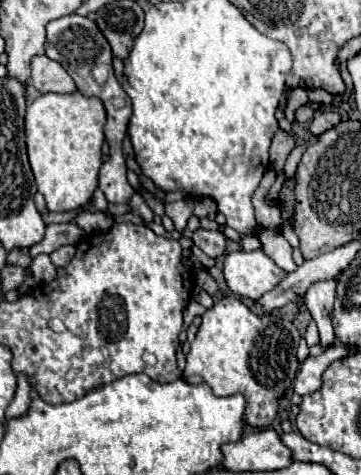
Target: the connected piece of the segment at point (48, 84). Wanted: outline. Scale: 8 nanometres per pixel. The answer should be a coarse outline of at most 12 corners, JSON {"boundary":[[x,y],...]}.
{"boundary":[[47,56],[31,60],[31,84],[45,92],[77,90],[73,78]]}

